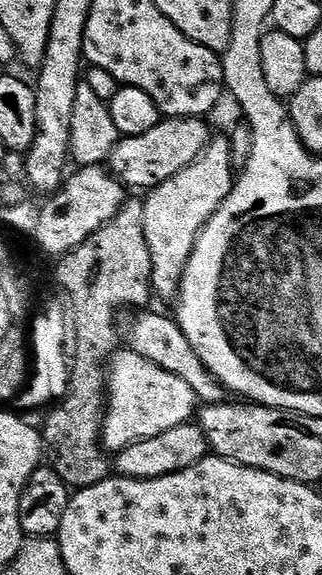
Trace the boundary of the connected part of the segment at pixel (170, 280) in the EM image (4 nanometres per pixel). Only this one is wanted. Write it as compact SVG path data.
M213 136L206 151L190 167L178 171L166 183L151 190L143 198L146 215L146 247L150 247L152 264L152 291L157 298L175 302L180 295L180 284L190 255L194 251L200 232L222 207L234 184L232 143L227 136Z

